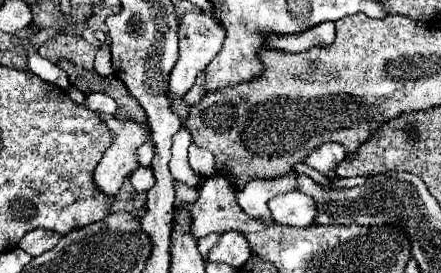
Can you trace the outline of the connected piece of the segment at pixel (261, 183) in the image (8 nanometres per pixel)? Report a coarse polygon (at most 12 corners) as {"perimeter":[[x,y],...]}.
{"perimeter":[[298,172],[252,180],[236,190],[238,206],[272,224],[268,200],[298,190]]}

